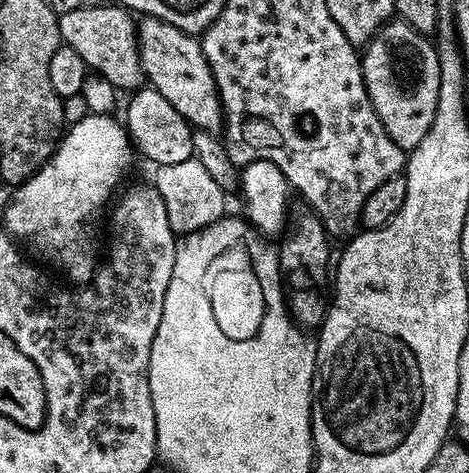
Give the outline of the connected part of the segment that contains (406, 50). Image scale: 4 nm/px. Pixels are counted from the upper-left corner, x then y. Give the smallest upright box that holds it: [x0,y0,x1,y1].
[360,17,440,151]

